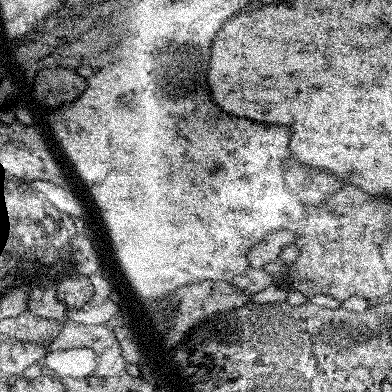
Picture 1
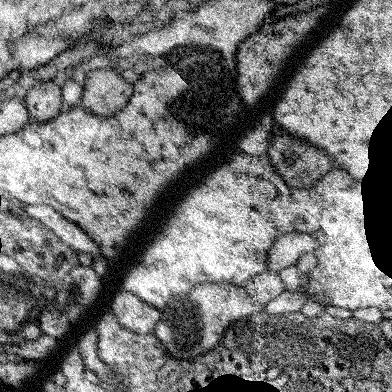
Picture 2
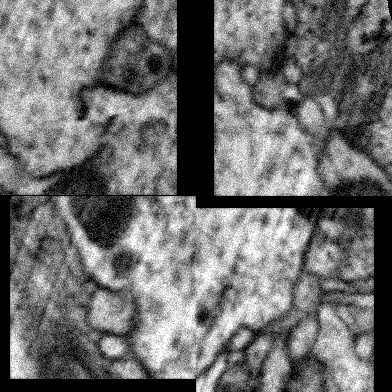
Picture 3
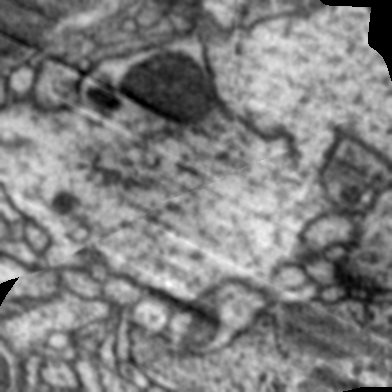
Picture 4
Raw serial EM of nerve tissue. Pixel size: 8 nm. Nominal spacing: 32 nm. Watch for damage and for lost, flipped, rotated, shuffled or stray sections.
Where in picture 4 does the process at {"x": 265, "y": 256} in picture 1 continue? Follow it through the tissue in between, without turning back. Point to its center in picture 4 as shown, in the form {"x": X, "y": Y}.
{"x": 335, "y": 228}

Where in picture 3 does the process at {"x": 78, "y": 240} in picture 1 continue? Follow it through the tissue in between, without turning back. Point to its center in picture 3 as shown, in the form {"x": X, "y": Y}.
{"x": 256, "y": 351}

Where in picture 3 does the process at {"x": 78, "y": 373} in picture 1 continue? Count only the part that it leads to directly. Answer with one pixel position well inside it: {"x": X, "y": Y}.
{"x": 364, "y": 344}

